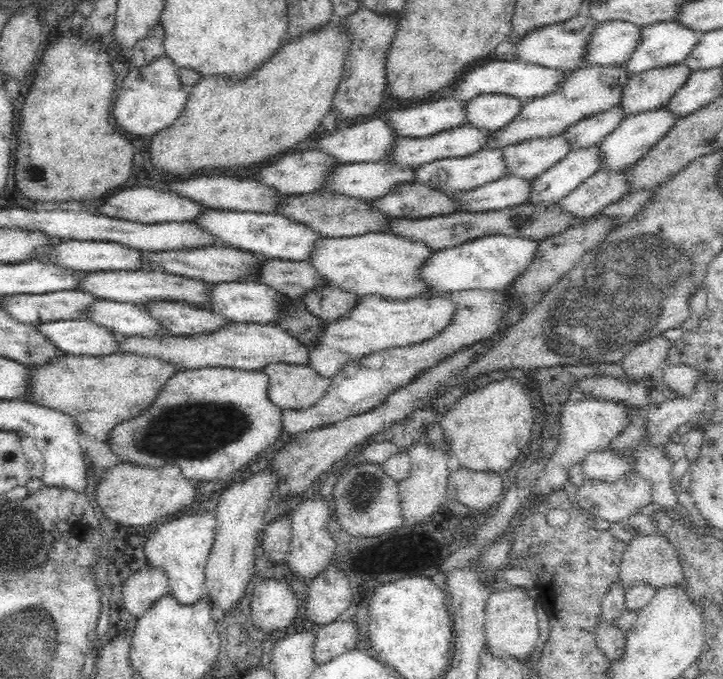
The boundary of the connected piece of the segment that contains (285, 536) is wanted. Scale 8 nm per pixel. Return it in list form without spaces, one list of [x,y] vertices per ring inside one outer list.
[[[290,515],[282,516],[262,527],[262,548],[274,565],[285,564],[289,553],[292,529]]]

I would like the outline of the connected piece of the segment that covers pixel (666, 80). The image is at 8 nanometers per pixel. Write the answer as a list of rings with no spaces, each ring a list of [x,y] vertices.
[[[681,63],[633,74],[618,105],[623,106],[628,115],[664,107],[685,85],[691,72],[689,66]]]

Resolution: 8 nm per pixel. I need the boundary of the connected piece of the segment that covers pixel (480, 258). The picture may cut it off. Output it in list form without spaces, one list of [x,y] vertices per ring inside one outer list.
[[[490,234],[434,252],[421,268],[420,275],[439,295],[473,289],[499,290],[512,286],[518,276],[526,273],[528,265],[536,258],[538,246],[540,241],[537,239]]]

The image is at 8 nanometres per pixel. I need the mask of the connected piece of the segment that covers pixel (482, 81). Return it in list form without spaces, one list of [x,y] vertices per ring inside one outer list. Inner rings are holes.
[[[493,60],[468,70],[460,78],[460,84],[453,90],[453,97],[456,100],[469,101],[478,94],[507,94],[518,97],[526,104],[529,100],[555,93],[568,75],[566,71],[546,68],[541,64],[532,64],[524,60]]]

